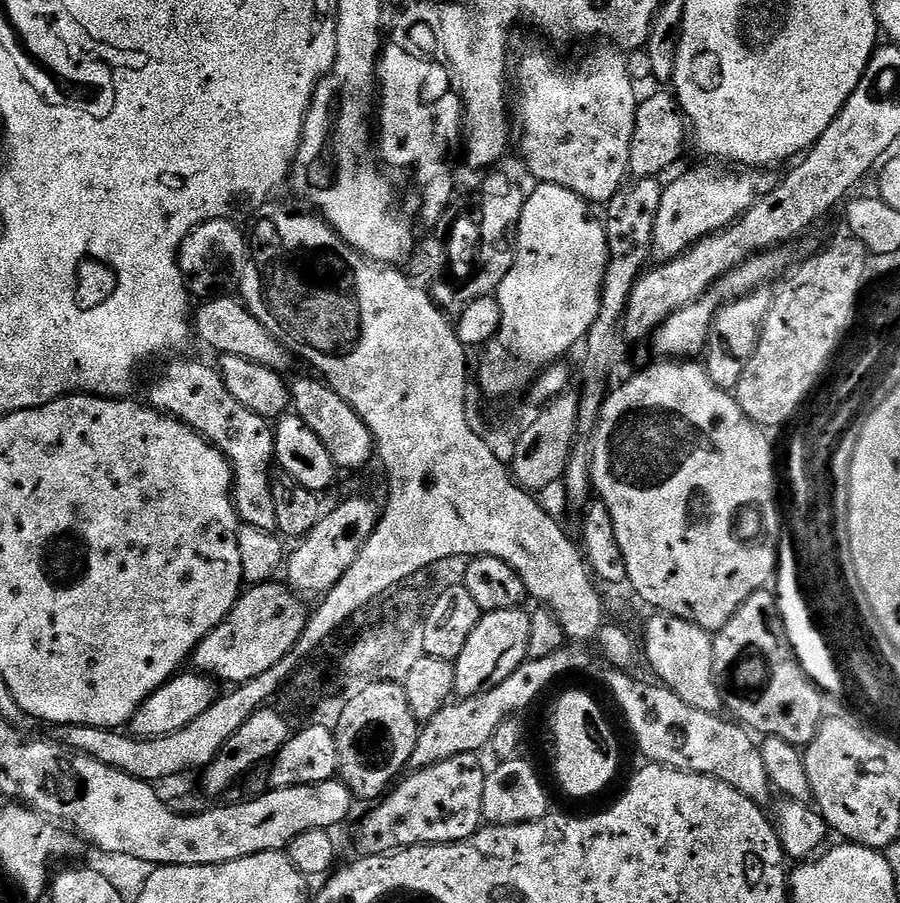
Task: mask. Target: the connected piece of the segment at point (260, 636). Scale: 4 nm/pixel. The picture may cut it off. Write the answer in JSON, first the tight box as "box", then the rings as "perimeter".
{"box":[190,583,310,686],"perimeter":[[[276,583],[253,584],[241,591],[238,602],[230,610],[228,617],[210,634],[206,634],[206,638],[202,638],[202,642],[192,653],[190,660],[195,671],[222,682],[229,680],[229,685],[232,686],[245,684],[261,676],[265,670],[270,670],[270,666],[275,666],[280,659],[286,658],[286,654],[290,654],[290,650],[294,650],[298,638],[302,638],[302,630],[306,630],[308,625],[310,608],[303,604],[305,601],[287,583]]]}

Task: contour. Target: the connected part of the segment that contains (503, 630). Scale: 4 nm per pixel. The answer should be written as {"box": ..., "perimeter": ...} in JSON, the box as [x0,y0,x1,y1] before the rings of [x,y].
{"box":[454,607,532,697],"perimeter":[[[519,607],[481,615],[474,634],[470,634],[462,654],[454,661],[457,697],[472,696],[475,692],[494,687],[498,682],[510,678],[510,674],[514,674],[514,670],[518,670],[518,666],[528,659],[532,617],[524,611],[523,607]]]}

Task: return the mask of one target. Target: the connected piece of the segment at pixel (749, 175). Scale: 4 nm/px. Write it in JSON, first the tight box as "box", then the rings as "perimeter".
{"box":[651,168,774,261],"perimeter":[[[696,168],[693,172],[682,173],[672,185],[669,183],[665,187],[662,202],[658,206],[658,218],[654,218],[652,235],[651,255],[657,261],[673,260],[702,238],[730,227],[774,187],[774,180],[764,170],[724,171],[728,172]]]}

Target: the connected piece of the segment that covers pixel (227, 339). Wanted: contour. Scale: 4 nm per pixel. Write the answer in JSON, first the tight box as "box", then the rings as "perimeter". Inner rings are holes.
{"box":[194,296,294,374],"perimeter":[[[228,296],[205,299],[204,305],[194,312],[194,334],[208,348],[213,348],[220,356],[237,356],[246,358],[246,362],[258,362],[258,366],[266,366],[281,374],[288,374],[294,363],[294,357],[281,340],[274,338],[258,318],[239,299],[231,300]]]}

